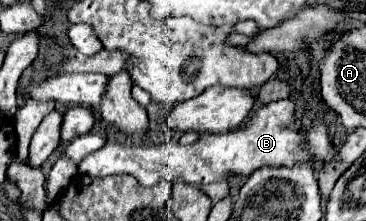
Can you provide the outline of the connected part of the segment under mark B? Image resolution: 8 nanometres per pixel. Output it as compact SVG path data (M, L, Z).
M278 100L262 106L250 116L250 122L228 134L202 134L198 142L180 146L178 142L166 142L160 146L128 146L128 144L104 144L100 150L82 158L78 172L92 178L112 174L132 174L140 184L154 186L160 178L182 178L188 184L200 186L218 180L226 180L234 186L232 194L238 194L238 186L260 166L290 166L302 160L320 162L322 166L336 156L328 136L328 126L322 118L314 118L306 132L296 130L294 102Z

